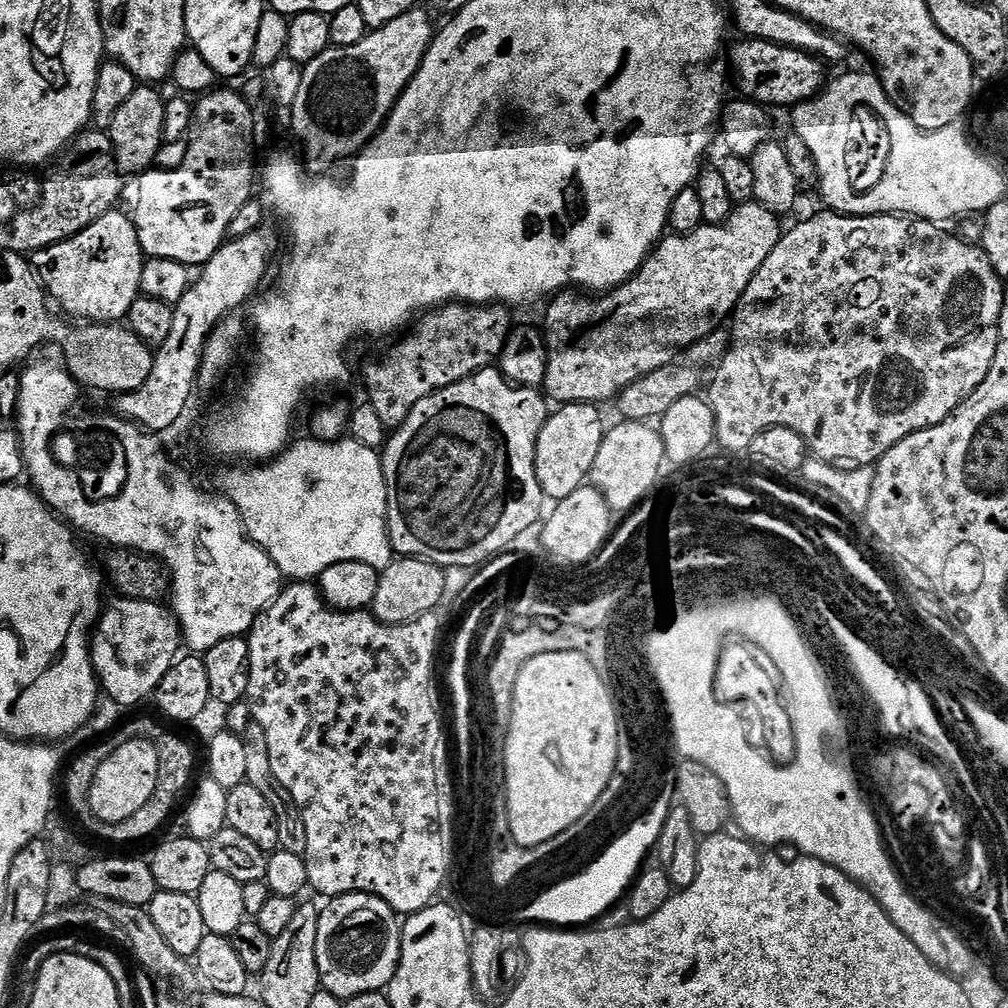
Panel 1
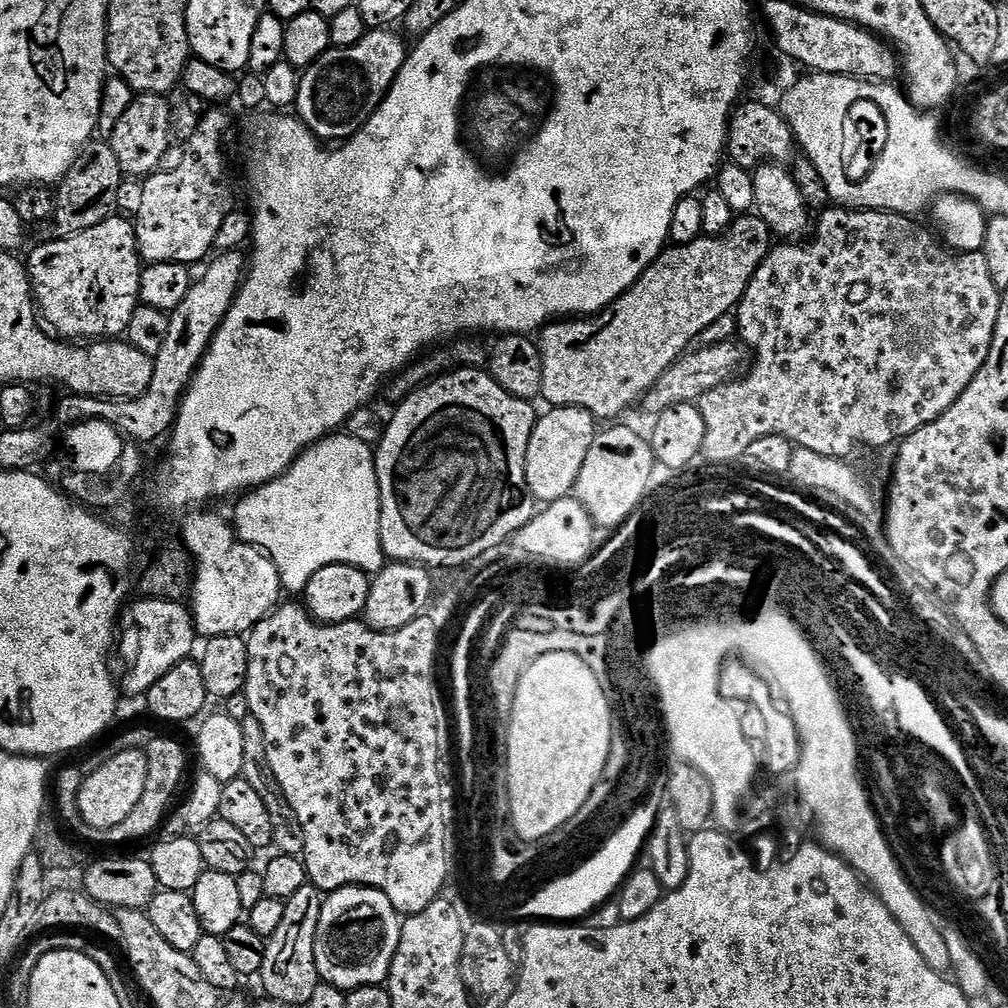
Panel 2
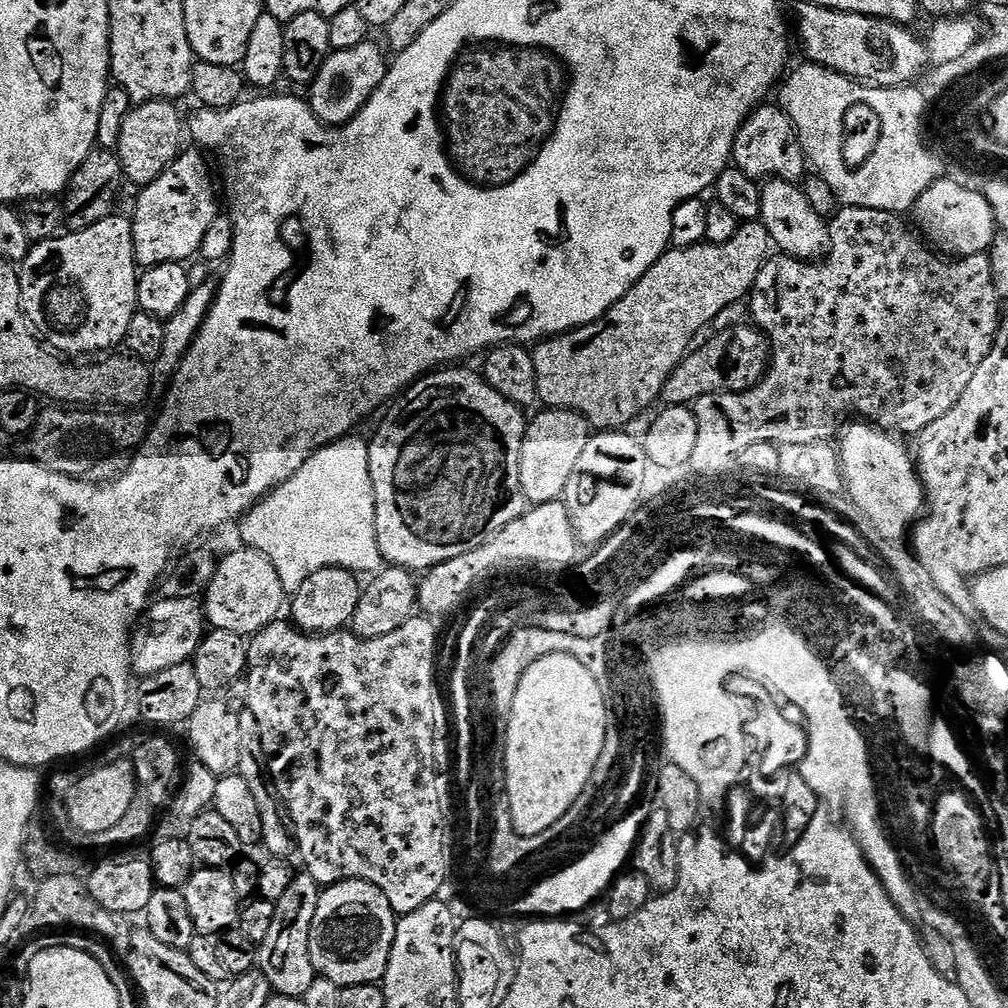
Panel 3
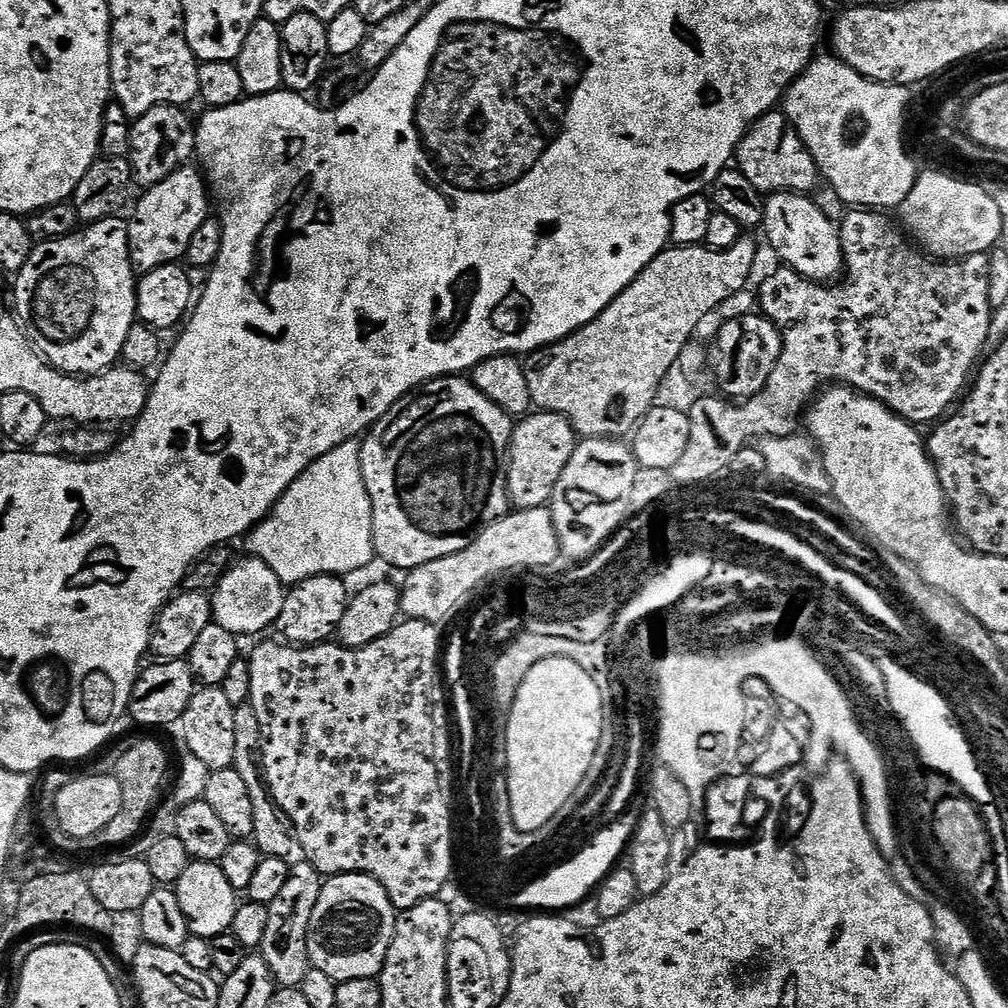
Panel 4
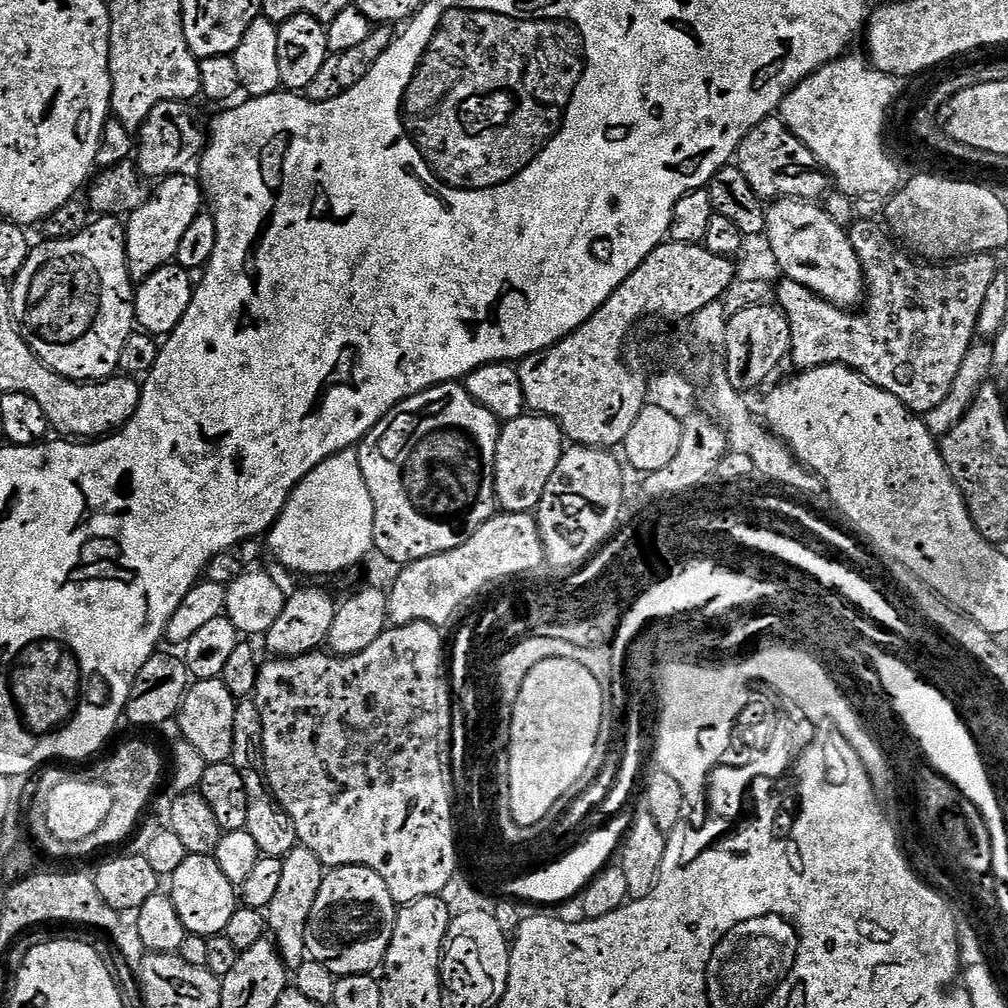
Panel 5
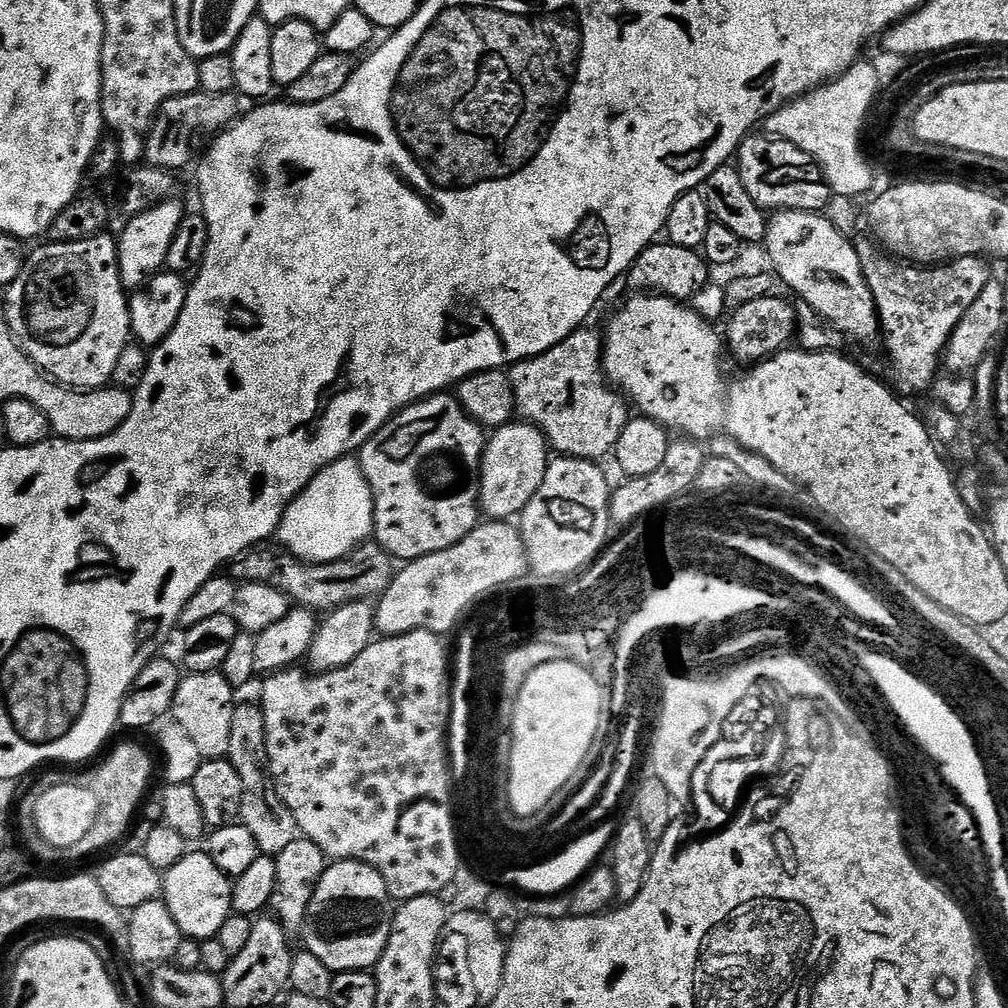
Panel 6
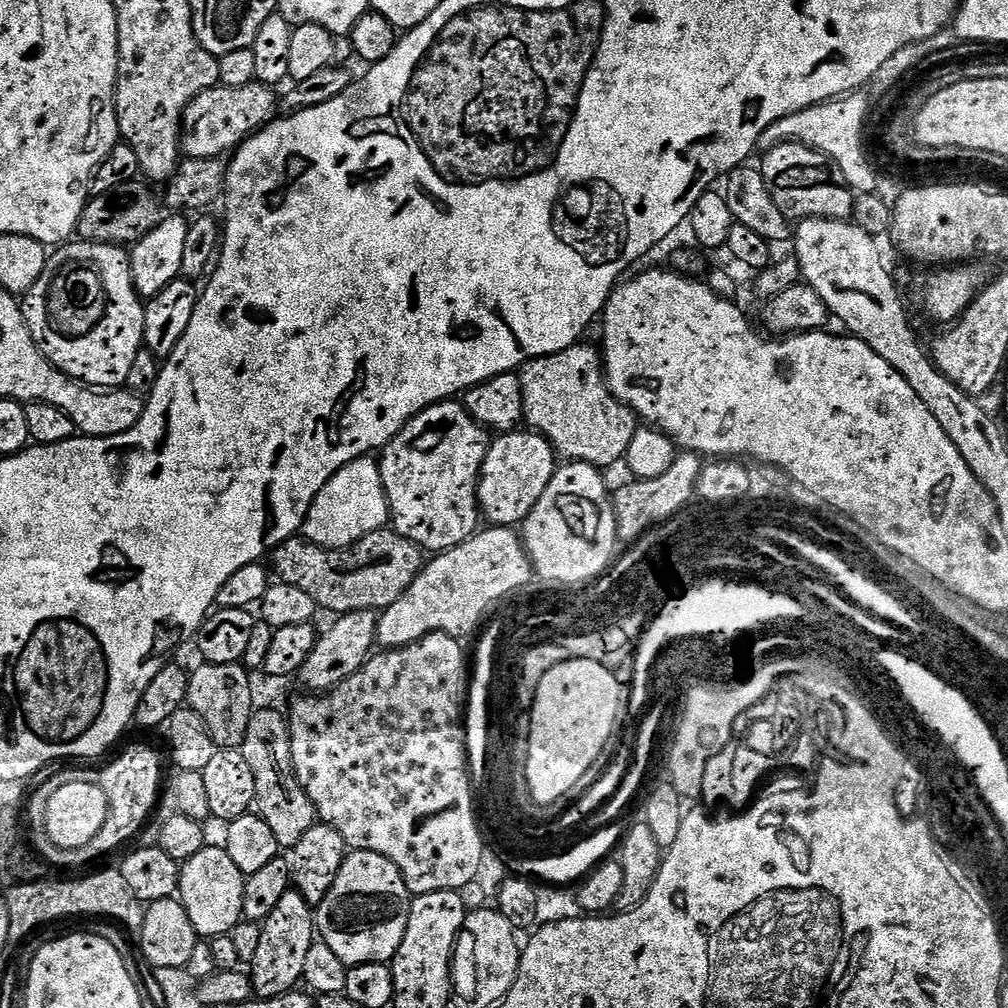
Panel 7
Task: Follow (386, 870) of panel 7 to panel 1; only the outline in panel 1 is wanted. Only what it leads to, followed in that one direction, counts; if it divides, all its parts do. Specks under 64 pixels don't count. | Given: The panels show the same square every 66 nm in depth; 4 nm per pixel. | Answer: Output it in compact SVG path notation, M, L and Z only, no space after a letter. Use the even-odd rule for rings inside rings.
M361 892L335 897L329 904L332 905L321 911L318 922L318 938L316 939L316 961L318 962L321 989L336 995L343 1002L356 995L387 989L400 961L402 924L398 919L398 914L386 902L382 902L382 898Z

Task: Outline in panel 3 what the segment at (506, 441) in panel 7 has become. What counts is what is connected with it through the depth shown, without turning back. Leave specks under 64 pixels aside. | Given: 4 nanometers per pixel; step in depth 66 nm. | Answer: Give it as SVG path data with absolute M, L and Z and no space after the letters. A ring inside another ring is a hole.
M540 410L536 417L527 421L520 455L520 481L522 490L526 494L529 505L535 506L560 500L566 490L566 484L573 474L574 468L581 457L582 450L586 450L586 442L590 435L590 425L578 412L567 410Z

